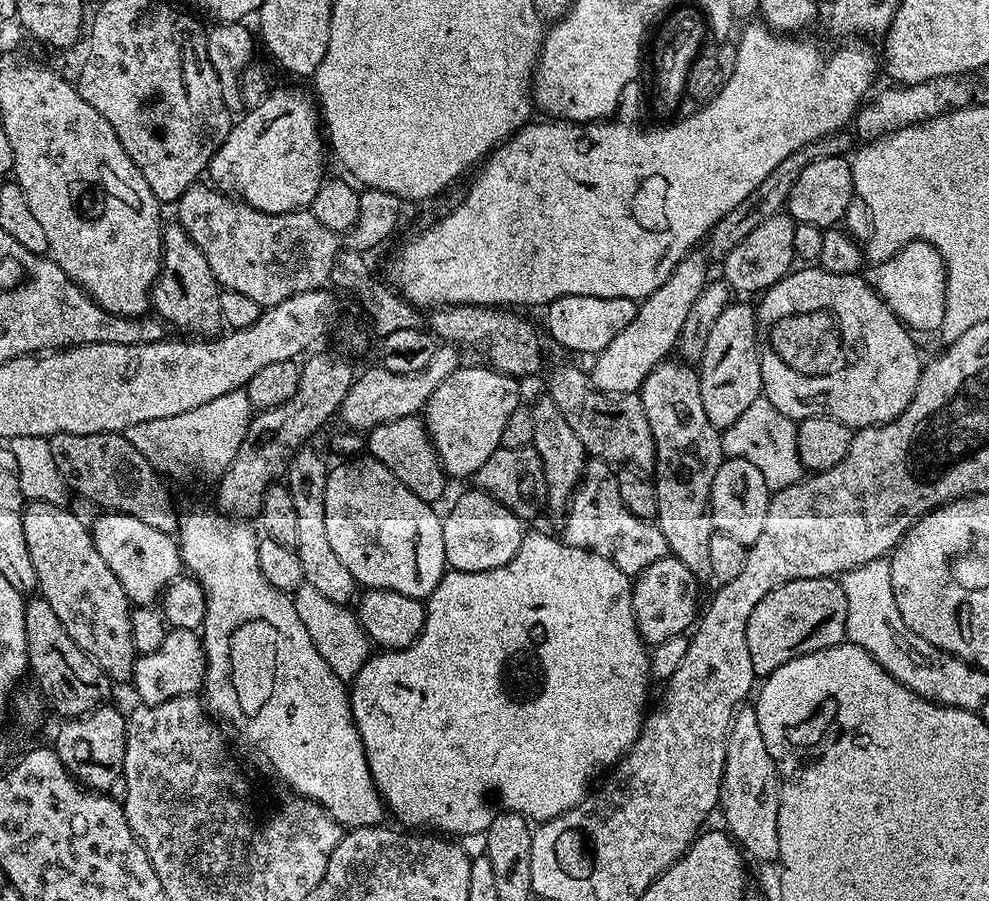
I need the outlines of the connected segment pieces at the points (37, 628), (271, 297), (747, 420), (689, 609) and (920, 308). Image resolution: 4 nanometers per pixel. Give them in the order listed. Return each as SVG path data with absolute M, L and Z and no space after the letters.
M39 594L25 599L24 617L26 618L28 672L36 679L37 685L35 684L35 687L42 693L47 707L53 708L60 715L60 718L84 716L88 712L94 711L95 708L101 707L107 701L104 699L107 698L108 691L114 688L113 681L109 680L105 672L100 669L98 662L91 660L78 646L78 642L74 642L74 638L70 638L70 634L66 634L66 626L62 626L58 614L54 614L50 602L46 602L44 597Z
M208 182L191 184L186 194L182 194L180 199L175 201L175 208L175 219L184 227L186 234L190 234L194 246L202 250L221 289L246 294L254 298L254 302L258 302L261 309L272 308L278 302L286 302L286 298L294 294L324 288L329 283L331 268L342 249L341 233L326 230L326 226L322 226L322 222L318 222L318 218L314 218L311 211L266 214Z
M766 399L750 402L750 407L738 417L729 428L723 429L720 441L725 457L746 458L753 466L762 470L762 478L766 478L766 486L770 490L779 490L798 483L802 478L802 465L798 458L798 442L796 441L797 421L786 414L774 410L774 406Z
M671 554L646 566L646 570L642 570L640 575L635 577L632 585L632 605L636 625L645 644L655 646L666 642L666 638L683 636L695 625L698 619L696 587L696 576L690 574L685 564Z
M913 240L886 262L869 267L866 279L883 298L887 307L911 331L917 333L939 331L945 320L947 276L944 260L932 244L926 243L925 240Z

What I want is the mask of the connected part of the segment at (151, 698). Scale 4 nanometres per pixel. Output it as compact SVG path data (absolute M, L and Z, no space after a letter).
M174 628L162 638L162 646L154 654L137 655L132 668L131 687L136 687L139 703L157 704L170 698L190 696L199 693L204 687L207 658L204 656L202 636L191 628Z

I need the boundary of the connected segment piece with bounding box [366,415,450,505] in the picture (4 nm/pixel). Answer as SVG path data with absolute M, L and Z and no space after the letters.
M419 415L398 418L394 422L386 422L373 428L366 436L366 452L382 462L382 466L386 466L386 470L390 470L390 474L394 474L394 478L398 478L398 482L406 486L406 490L418 494L422 502L435 505L436 500L443 498L444 487L450 480L436 457L436 448L428 436L428 427Z

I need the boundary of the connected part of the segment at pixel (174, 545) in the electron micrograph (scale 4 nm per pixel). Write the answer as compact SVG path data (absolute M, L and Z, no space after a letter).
M104 512L90 528L94 538L94 546L98 546L98 554L102 554L106 566L114 573L114 578L122 582L122 590L126 590L128 599L136 606L152 606L163 597L164 589L176 577L181 575L182 561L180 558L179 543L169 533L162 530L154 530L154 526L146 526L139 518L130 518L130 514L121 512Z

